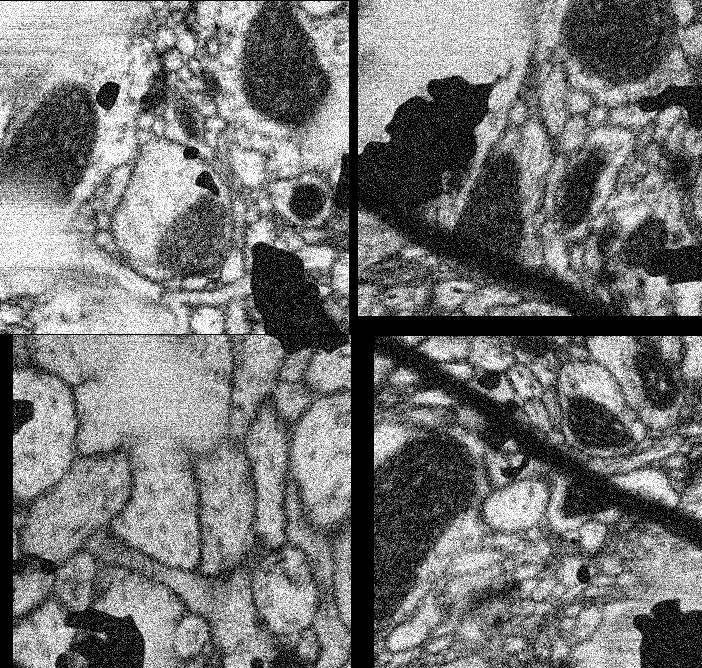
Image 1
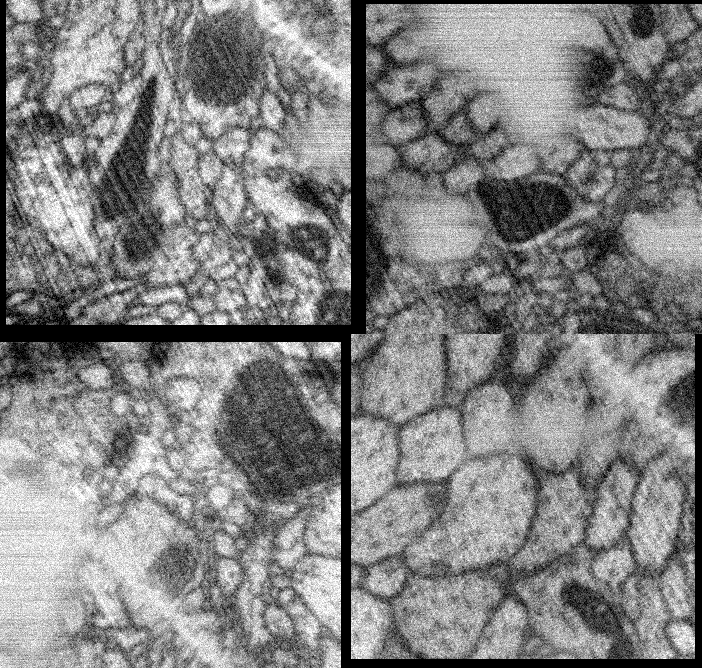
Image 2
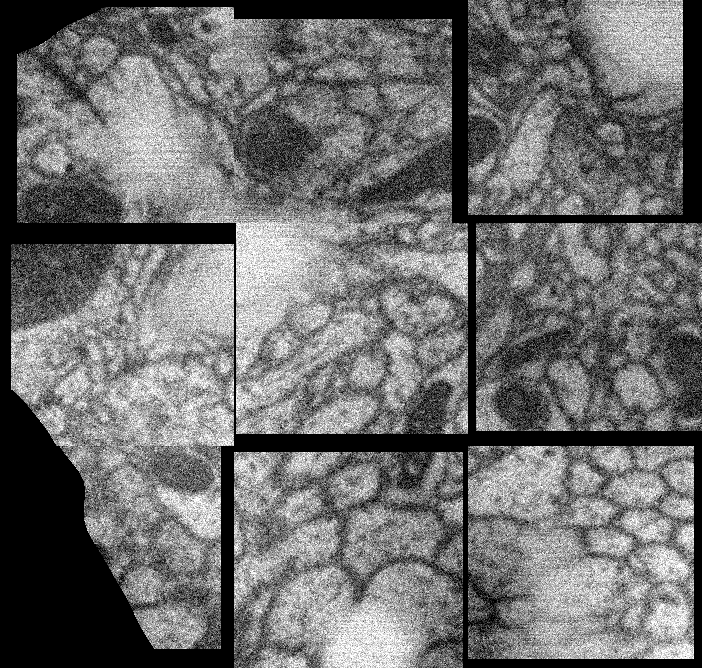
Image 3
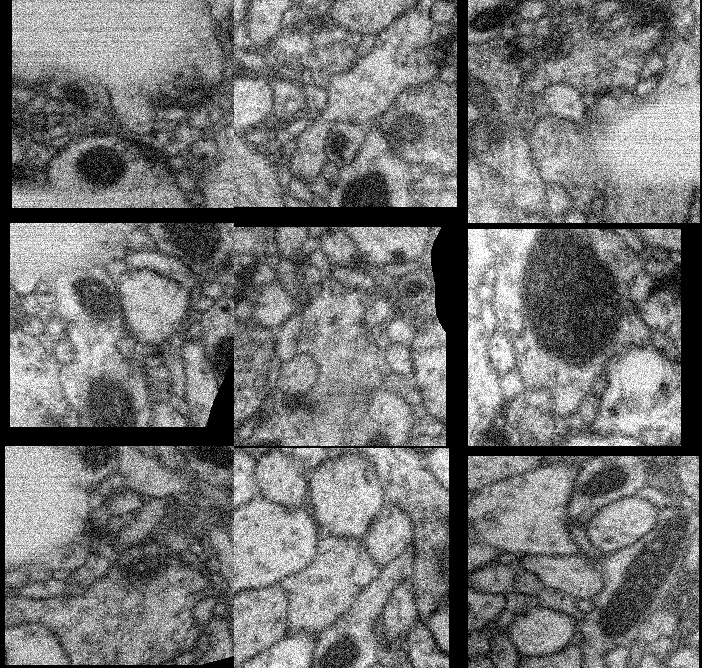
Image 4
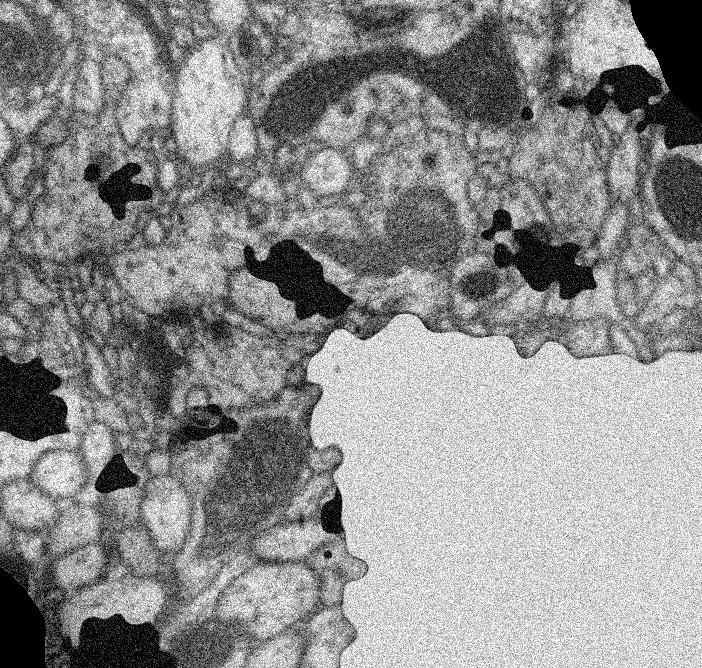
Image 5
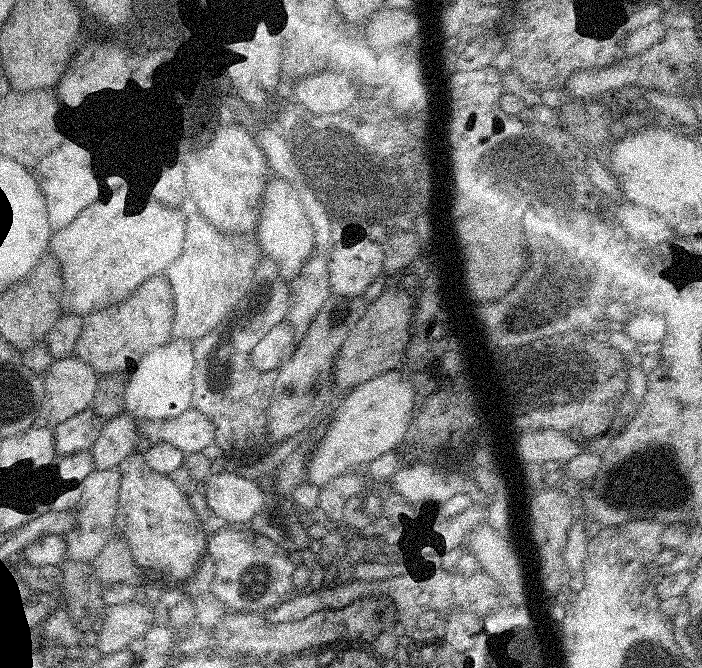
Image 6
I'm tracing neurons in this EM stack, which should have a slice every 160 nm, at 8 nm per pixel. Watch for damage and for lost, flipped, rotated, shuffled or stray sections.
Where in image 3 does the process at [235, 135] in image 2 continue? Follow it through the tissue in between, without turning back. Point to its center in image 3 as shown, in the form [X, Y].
[363, 97]

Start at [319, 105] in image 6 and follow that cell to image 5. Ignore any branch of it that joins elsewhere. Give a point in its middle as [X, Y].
[166, 509]

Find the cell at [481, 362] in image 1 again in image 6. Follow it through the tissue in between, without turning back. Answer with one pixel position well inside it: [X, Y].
[119, 437]

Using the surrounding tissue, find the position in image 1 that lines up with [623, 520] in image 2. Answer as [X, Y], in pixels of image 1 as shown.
[287, 533]

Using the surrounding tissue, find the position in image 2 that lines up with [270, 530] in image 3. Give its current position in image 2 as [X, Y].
[630, 456]

